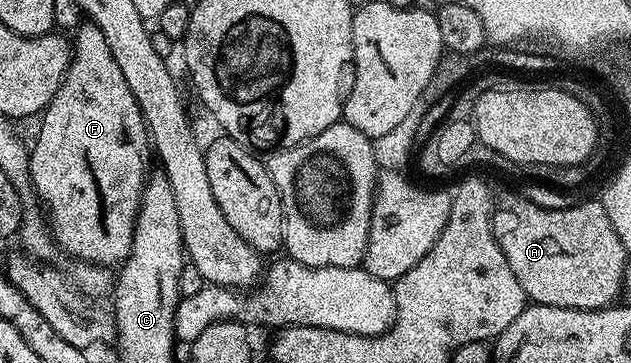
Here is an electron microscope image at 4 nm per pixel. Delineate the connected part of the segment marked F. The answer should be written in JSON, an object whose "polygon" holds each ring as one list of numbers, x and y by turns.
{"polygon":[[85,22,82,23,80,28,76,29,74,36,77,37,72,37,71,40,73,61,69,64,69,72,65,75,65,81,59,86,55,98,51,98,51,102,40,117,40,120,42,119,41,129,37,132,37,141,31,144,29,182,35,196,37,192,38,198,45,203,45,208,49,211,47,224,51,229,52,239,60,251,62,248,63,251,70,252,73,256,78,256,79,259,85,260,81,262,89,266,110,266,109,264,120,266,131,255,133,231,137,225,137,211,141,209,141,195,145,189,145,181,151,172,151,167,149,168,149,156,151,160,149,129,145,126,145,119,135,94,131,94,131,86,127,86,127,78,123,78,123,70,119,70,119,65,115,63,115,58,111,54,111,46,107,46,107,38,103,38,103,30,99,30,99,26,95,26,91,22]]}

